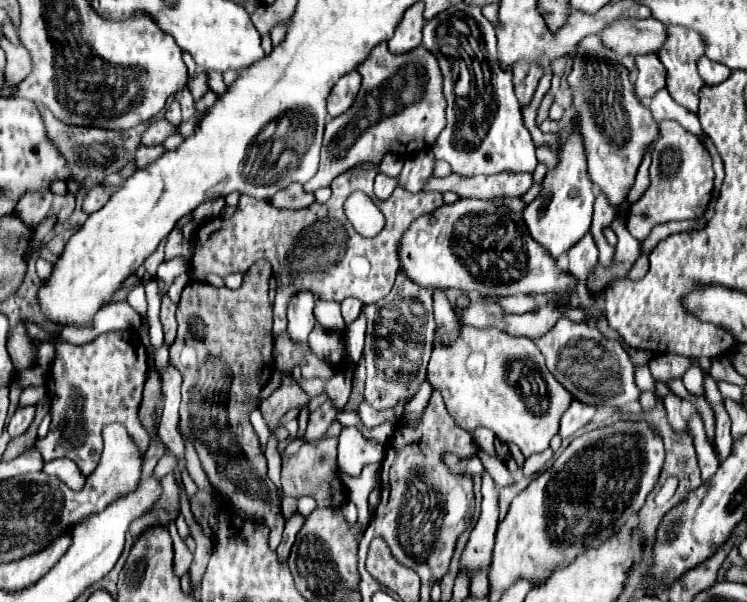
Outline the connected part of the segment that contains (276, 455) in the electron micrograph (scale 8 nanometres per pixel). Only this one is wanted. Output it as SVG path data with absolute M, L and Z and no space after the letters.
M275 430L270 432L270 437L267 444L267 451L265 457L269 461L269 477L277 483L277 487L281 489L280 474L281 474L281 454L277 451L279 445L275 438Z

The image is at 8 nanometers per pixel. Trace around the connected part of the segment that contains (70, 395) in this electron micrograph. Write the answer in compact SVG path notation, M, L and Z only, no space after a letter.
M125 329L125 331L111 331L103 333L97 339L93 339L87 345L69 345L69 343L59 343L57 345L57 355L53 361L51 369L51 379L49 379L49 397L51 397L51 407L53 407L53 421L49 433L37 441L37 451L45 461L57 459L57 457L69 457L73 459L79 469L89 475L97 467L97 461L101 459L103 453L103 441L101 441L101 429L109 423L123 423L127 427L129 437L133 443L141 449L141 453L147 451L149 447L149 435L141 427L137 419L137 409L141 403L141 393L143 385L147 381L149 373L149 363L147 363L147 347L143 345L139 333L135 329Z

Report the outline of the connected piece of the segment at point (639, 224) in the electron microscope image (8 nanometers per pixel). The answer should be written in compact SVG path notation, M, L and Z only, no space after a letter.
M661 121L659 127L661 133L651 151L651 169L649 169L651 185L629 207L625 221L629 233L639 241L647 237L649 231L659 223L702 217L713 189L711 157L701 139L683 129L677 121Z

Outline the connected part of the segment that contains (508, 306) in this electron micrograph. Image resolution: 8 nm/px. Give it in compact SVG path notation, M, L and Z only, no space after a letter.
M527 295L499 297L499 299L495 299L495 301L497 301L497 303L503 307L503 311L507 311L507 313L527 313L527 311L531 311L531 309L537 307L537 301L531 299L531 297L527 297Z

